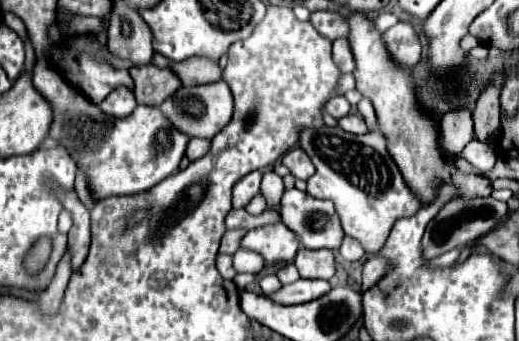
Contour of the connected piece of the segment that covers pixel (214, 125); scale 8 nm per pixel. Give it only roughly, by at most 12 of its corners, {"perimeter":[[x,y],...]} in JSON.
{"perimeter":[[225,80],[181,86],[161,104],[175,128],[213,138],[233,116]]}

